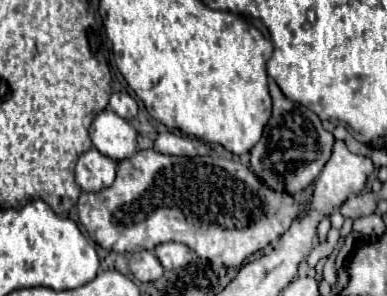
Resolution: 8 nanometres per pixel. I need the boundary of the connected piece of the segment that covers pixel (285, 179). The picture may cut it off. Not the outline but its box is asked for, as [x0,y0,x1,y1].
[250,78,334,196]

